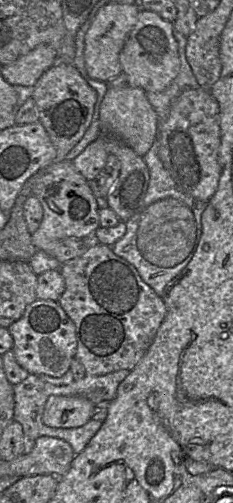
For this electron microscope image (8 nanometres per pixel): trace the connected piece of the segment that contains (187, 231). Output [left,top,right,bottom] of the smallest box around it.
[110,139,208,298]

